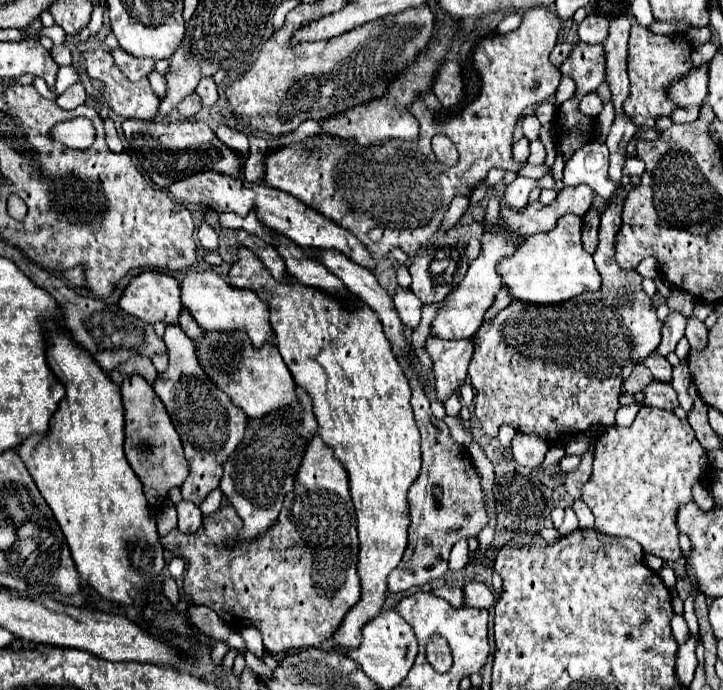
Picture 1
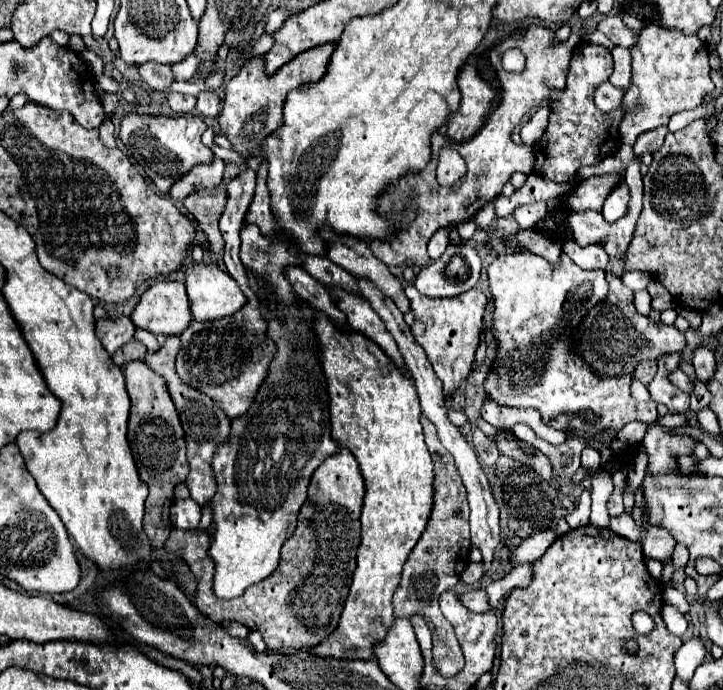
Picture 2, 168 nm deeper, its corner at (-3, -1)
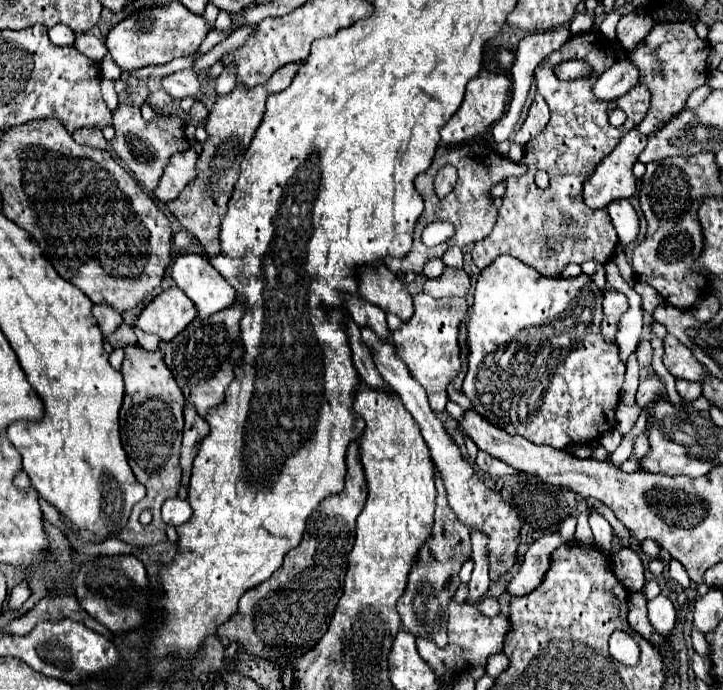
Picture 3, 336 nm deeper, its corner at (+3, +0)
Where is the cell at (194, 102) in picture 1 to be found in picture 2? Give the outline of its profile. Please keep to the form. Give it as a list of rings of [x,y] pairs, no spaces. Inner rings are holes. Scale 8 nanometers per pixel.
[[[172,93],[172,95],[168,95],[168,105],[170,105],[170,109],[172,109],[174,113],[186,115],[186,113],[192,113],[192,111],[194,111],[194,107],[196,107],[196,97]]]

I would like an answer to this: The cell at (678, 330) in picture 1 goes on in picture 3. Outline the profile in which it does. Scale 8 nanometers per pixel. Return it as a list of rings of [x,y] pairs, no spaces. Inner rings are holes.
[[[654,376],[650,380],[640,382],[638,392],[636,392],[636,404],[640,408],[646,408],[646,406],[650,406],[654,400],[658,400],[662,396],[664,396],[664,382],[658,376]]]

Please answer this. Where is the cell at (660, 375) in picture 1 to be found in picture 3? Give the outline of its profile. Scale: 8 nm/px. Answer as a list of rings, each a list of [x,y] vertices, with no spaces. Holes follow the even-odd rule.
[[[676,380],[676,390],[686,402],[692,402],[702,394],[702,384],[700,382],[688,382],[688,380]]]

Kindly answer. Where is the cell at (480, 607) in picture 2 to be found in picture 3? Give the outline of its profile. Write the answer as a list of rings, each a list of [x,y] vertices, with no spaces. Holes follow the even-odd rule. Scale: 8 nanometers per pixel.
[[[484,598],[480,600],[478,604],[478,610],[484,614],[484,616],[496,616],[500,612],[500,606],[498,606],[498,600],[496,598]]]

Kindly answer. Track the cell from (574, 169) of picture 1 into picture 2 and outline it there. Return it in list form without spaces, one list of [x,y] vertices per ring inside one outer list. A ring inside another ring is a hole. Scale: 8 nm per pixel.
[[[620,181],[620,185],[616,185],[616,189],[612,189],[612,193],[608,193],[604,207],[602,207],[602,215],[608,223],[614,223],[620,217],[624,217],[626,209],[628,209],[628,185],[624,181]]]

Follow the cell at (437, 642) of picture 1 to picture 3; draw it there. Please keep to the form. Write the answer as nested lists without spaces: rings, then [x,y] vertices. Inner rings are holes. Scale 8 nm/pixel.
[[[436,472],[436,488],[438,488],[438,498],[436,498],[434,532],[432,532],[432,538],[422,546],[418,560],[416,560],[416,564],[414,564],[410,576],[408,576],[406,592],[398,600],[398,612],[400,612],[400,618],[402,618],[404,630],[408,630],[414,636],[432,640],[440,648],[446,648],[446,644],[448,644],[446,608],[448,608],[450,598],[454,596],[454,592],[460,586],[458,572],[460,572],[462,564],[466,560],[470,560],[472,552],[470,552],[470,532],[468,532],[466,526],[462,526],[458,522],[452,508],[448,506],[448,500],[446,500],[446,494],[444,494],[446,490],[444,490],[444,484],[442,484],[438,472]]]

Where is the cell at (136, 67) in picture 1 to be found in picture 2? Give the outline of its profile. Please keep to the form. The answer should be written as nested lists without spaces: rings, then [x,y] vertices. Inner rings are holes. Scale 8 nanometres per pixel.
[[[144,63],[144,65],[138,65],[138,73],[140,73],[142,81],[148,83],[148,87],[154,91],[164,91],[172,83],[172,71],[168,65]]]

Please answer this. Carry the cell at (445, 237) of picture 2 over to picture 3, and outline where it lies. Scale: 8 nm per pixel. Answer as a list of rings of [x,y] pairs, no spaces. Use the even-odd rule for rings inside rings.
[[[432,258],[432,260],[428,260],[428,264],[424,266],[424,276],[426,278],[438,278],[438,276],[442,276],[442,272],[444,272],[444,262],[440,260],[440,258]]]

